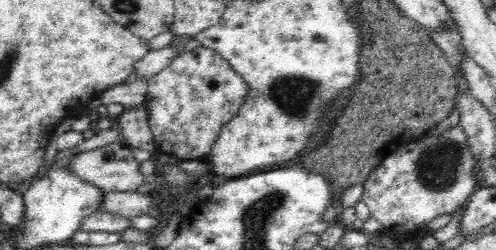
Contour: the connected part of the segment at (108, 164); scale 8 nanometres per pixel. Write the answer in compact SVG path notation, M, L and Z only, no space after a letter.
M116 139L106 147L98 147L94 151L80 152L64 169L70 170L77 179L96 187L103 194L135 192L138 187L144 184L143 179L145 178L140 174L139 164L121 139Z

